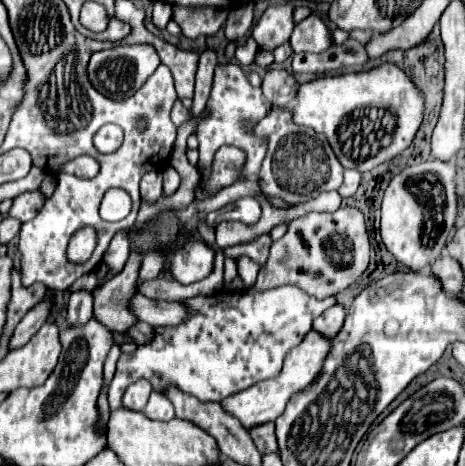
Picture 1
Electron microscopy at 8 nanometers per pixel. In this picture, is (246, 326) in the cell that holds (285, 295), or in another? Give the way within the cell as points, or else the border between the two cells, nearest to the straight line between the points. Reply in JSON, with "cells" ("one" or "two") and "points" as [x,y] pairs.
{"cells":"one","points":[[265,315]]}

